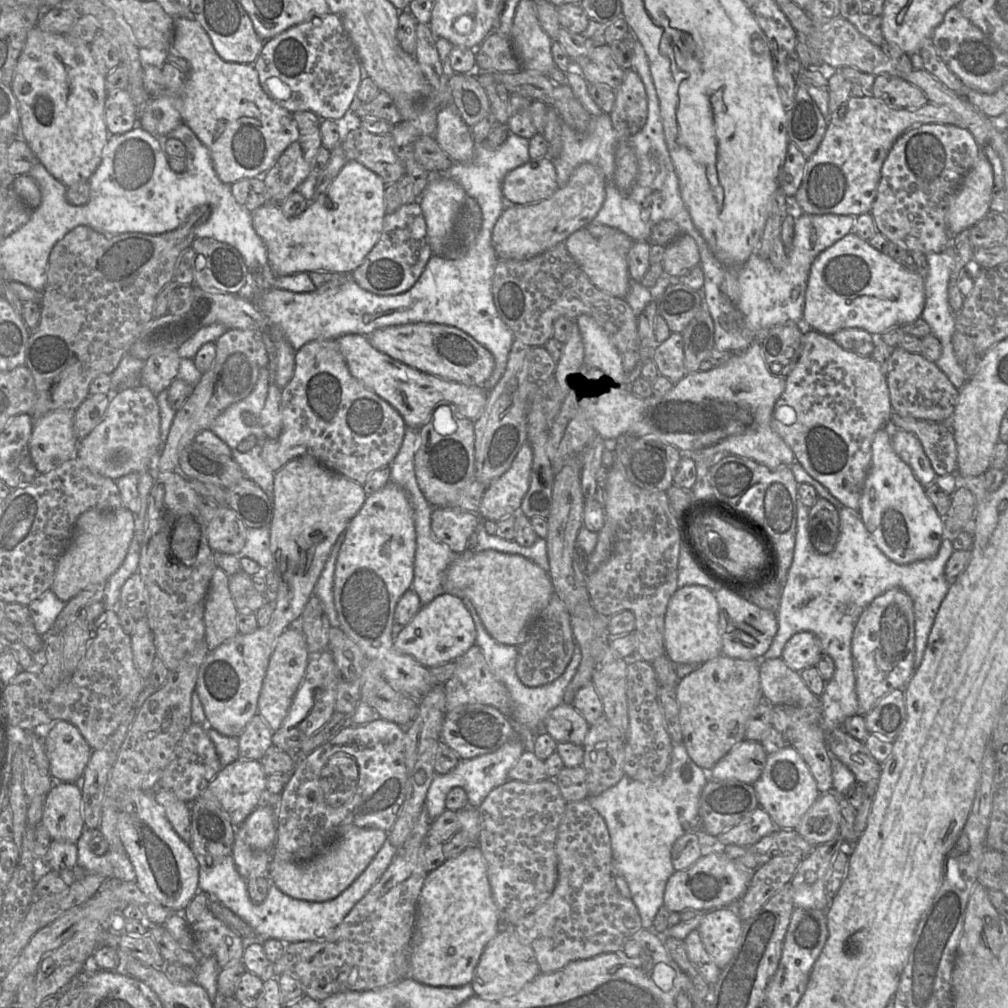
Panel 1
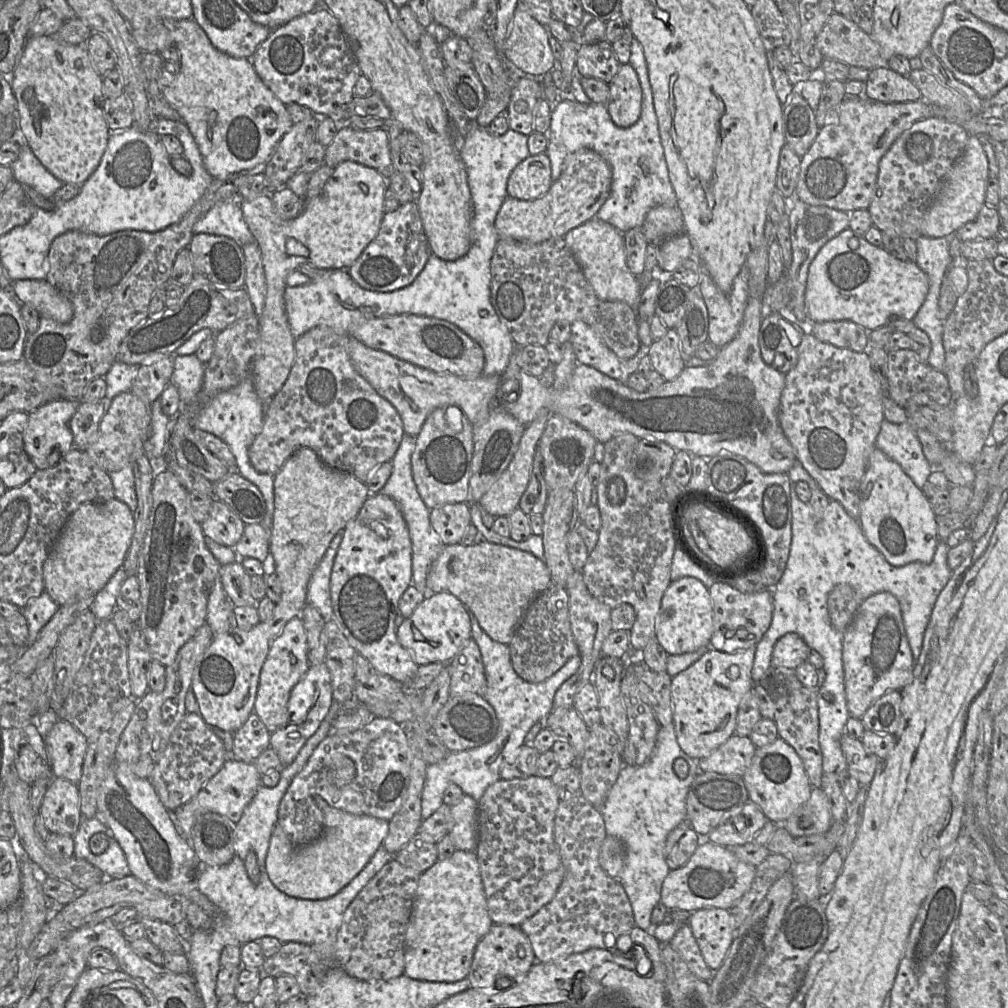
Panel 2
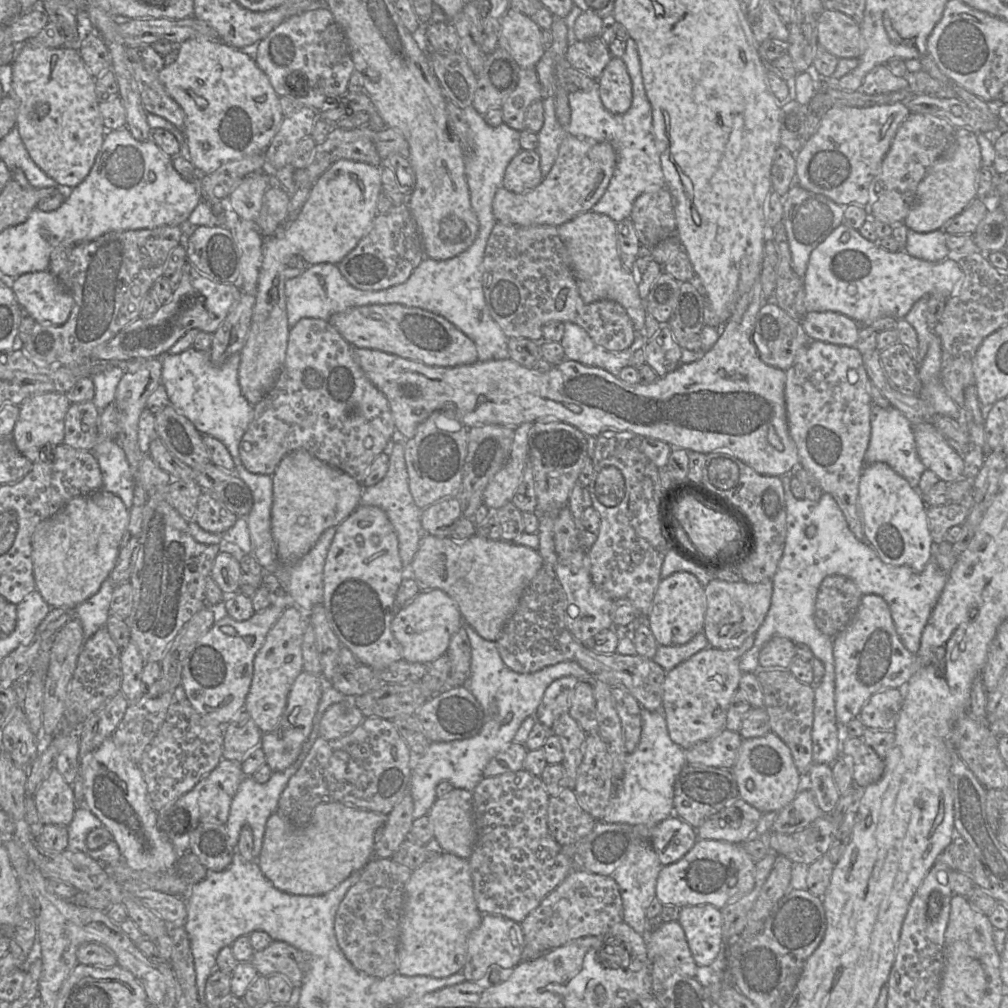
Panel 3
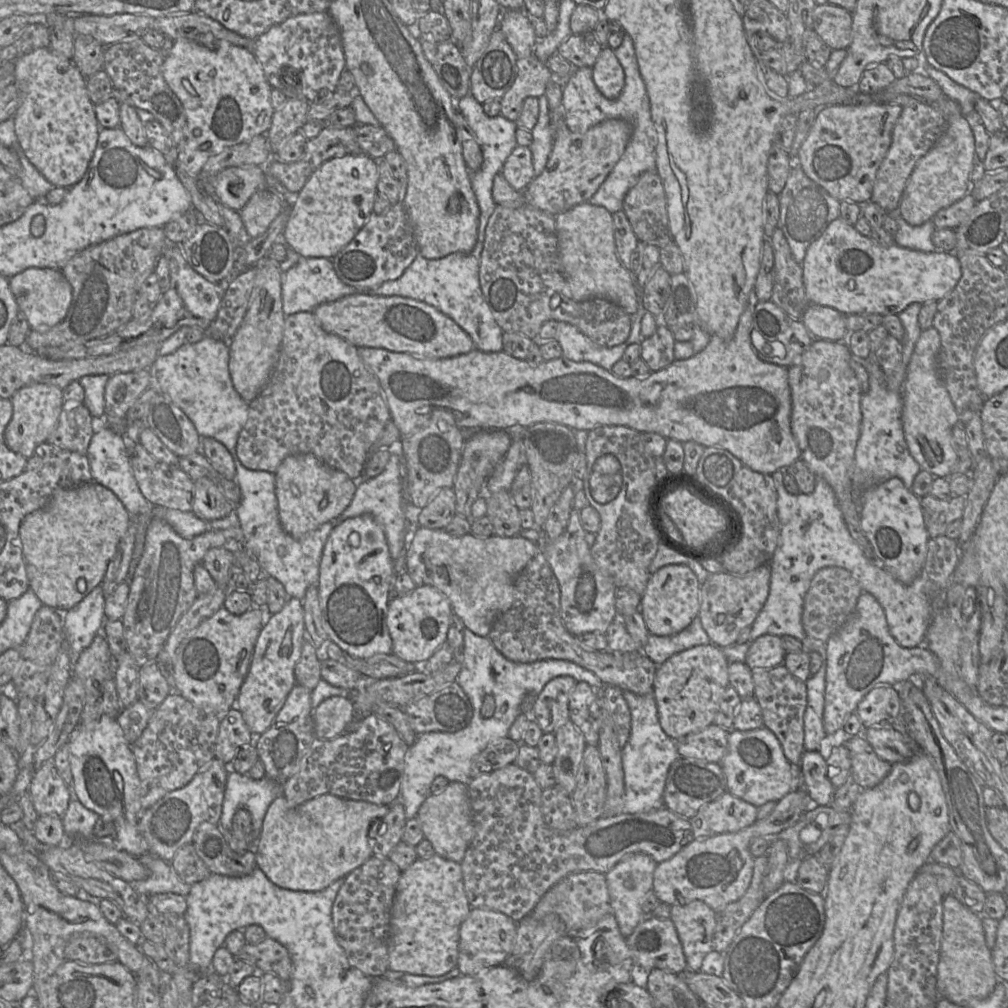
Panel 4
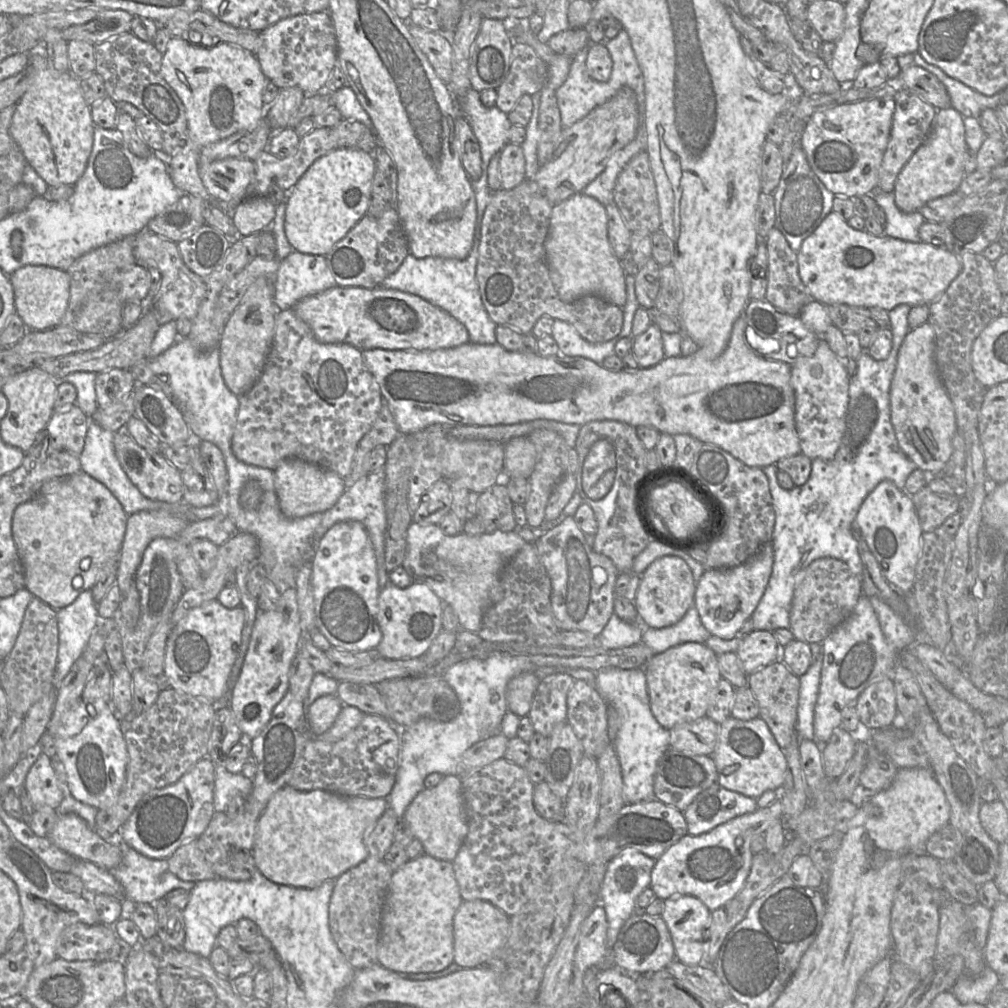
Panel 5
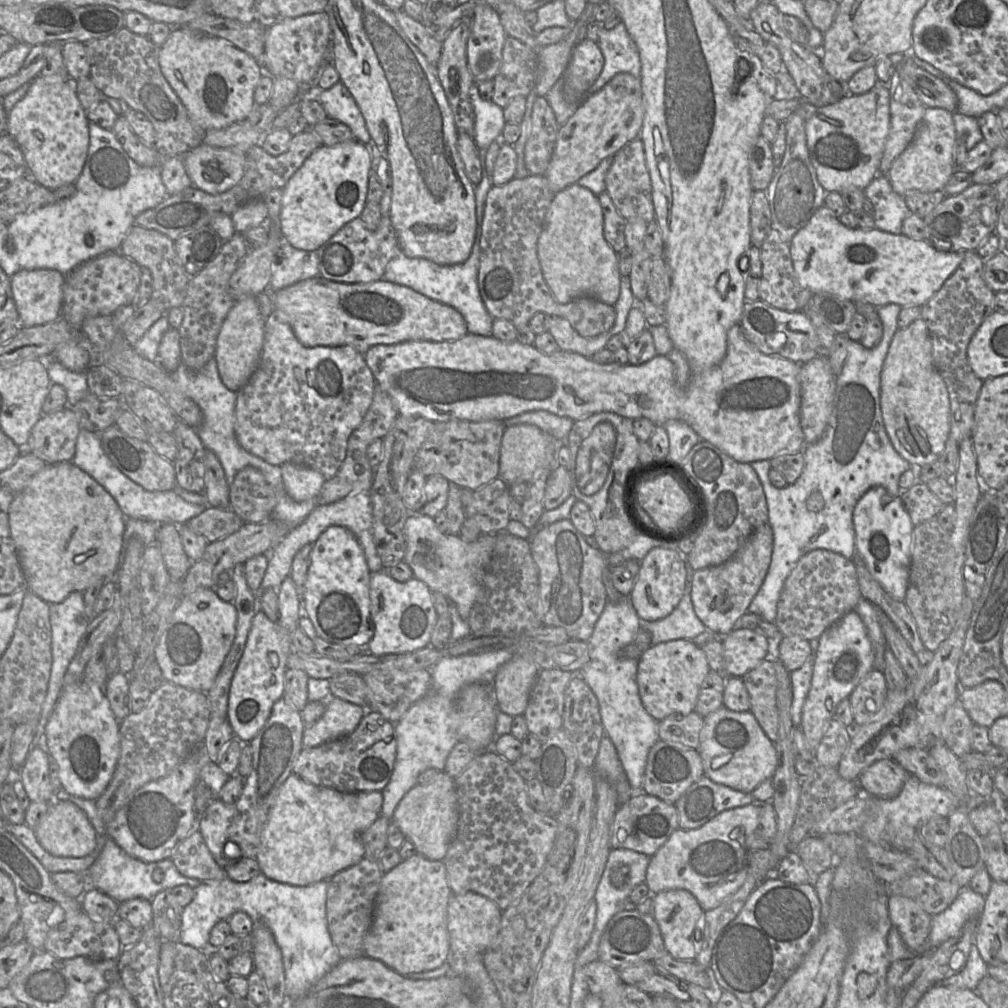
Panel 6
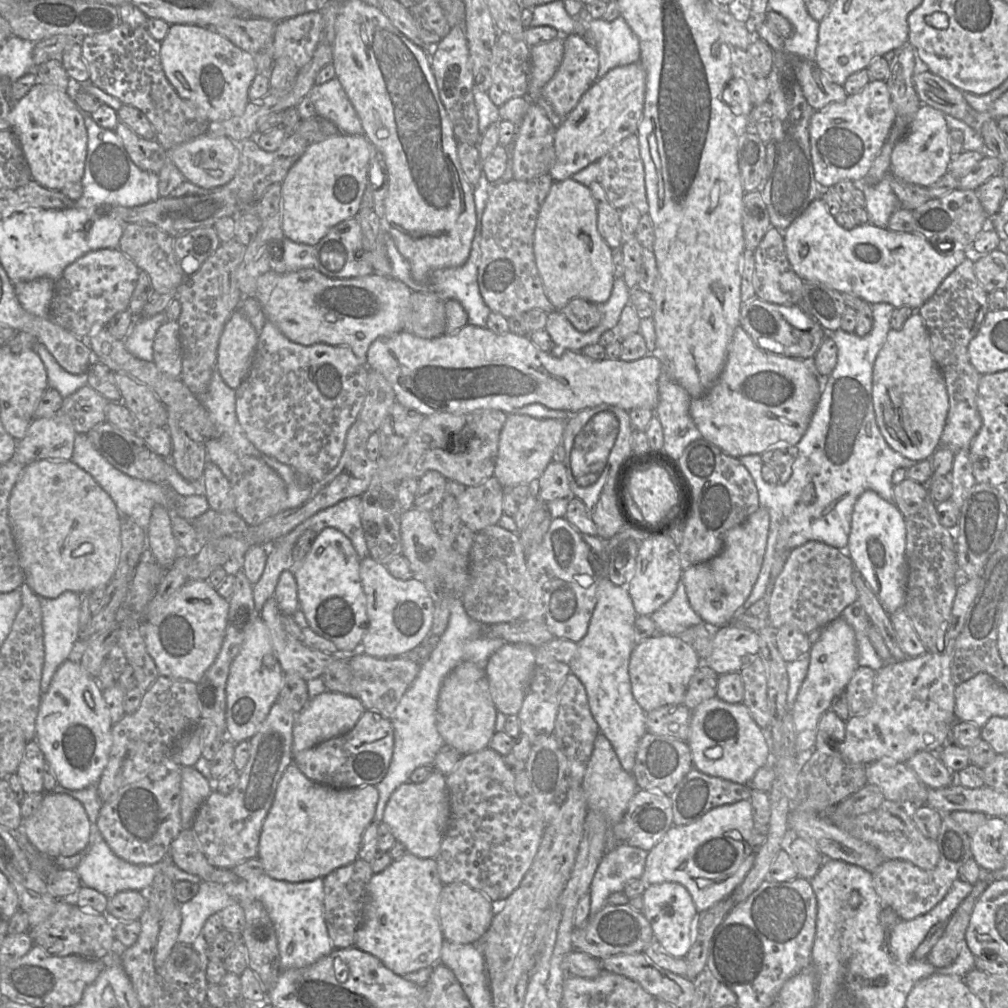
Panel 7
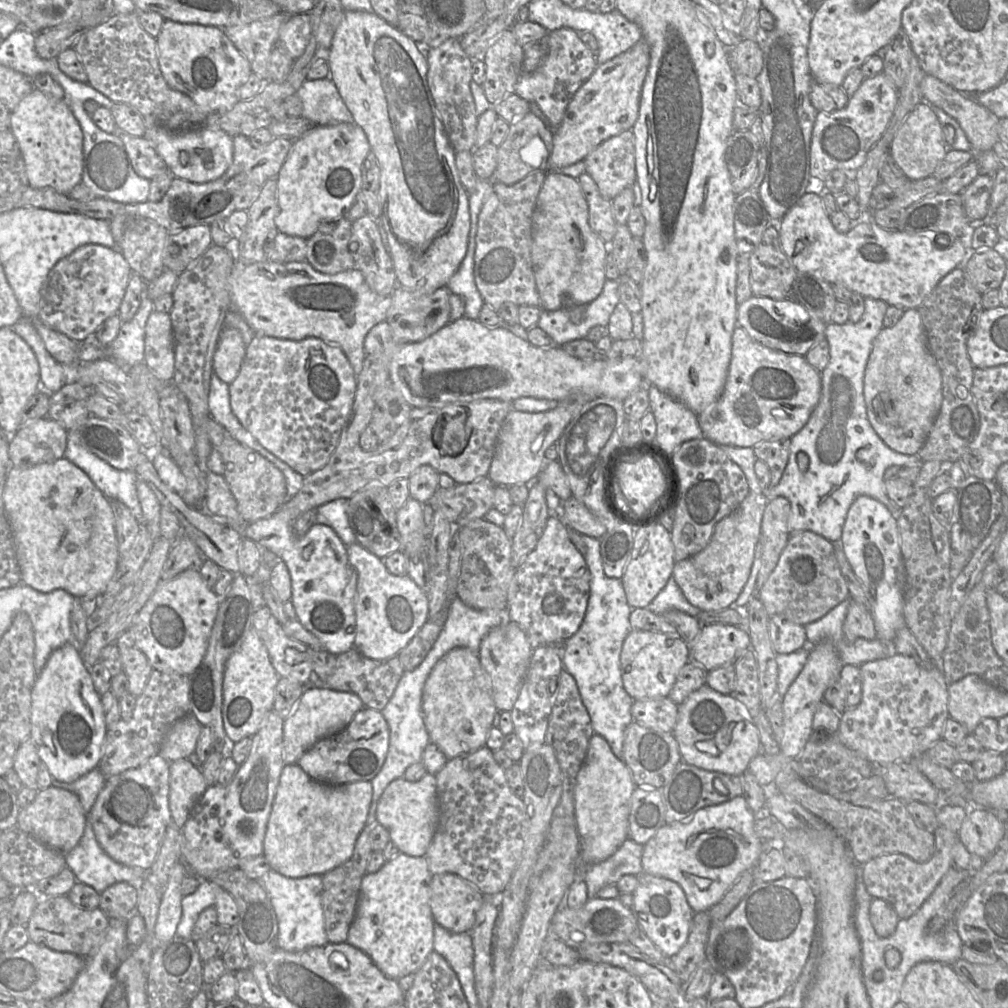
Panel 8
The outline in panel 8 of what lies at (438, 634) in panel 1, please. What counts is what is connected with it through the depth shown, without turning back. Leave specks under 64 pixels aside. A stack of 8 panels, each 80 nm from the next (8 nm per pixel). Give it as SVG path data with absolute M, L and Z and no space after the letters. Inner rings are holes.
M350 544L346 550L349 563L357 573L354 648L371 659L396 656L428 620L427 595L409 576L390 573L382 559L360 544Z

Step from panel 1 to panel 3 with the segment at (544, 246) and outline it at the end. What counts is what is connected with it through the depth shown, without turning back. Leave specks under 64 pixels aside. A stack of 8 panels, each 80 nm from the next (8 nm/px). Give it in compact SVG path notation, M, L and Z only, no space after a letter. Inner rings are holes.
M567 133L559 146L550 172L533 190L517 194L500 187L493 200L496 222L522 227L551 225L558 227L580 214L591 211L604 195L613 176L616 153L608 142L595 142Z

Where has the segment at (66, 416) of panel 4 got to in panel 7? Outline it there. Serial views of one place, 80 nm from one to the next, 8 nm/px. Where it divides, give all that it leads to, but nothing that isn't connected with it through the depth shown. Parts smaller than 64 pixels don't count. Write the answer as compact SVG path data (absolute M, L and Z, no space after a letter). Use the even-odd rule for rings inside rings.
M61 413L34 418L27 427L24 437L16 442L14 454L10 460L24 466L40 460L71 460L75 434L69 419Z

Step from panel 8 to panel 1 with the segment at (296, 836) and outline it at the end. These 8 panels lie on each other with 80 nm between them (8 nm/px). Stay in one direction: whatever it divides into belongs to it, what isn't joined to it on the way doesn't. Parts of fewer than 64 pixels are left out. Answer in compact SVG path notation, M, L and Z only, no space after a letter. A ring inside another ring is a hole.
M352 827L343 831L330 846L314 858L292 863L275 860L271 856L268 878L286 895L308 902L325 902L339 896L366 869L381 846L388 832L381 829Z

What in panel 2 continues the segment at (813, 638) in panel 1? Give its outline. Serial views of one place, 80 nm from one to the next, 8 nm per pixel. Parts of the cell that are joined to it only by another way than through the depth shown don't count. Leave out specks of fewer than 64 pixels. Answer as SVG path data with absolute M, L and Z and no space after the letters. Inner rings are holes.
M787 633L776 642L771 659L774 668L796 669L807 661L811 648L796 633Z

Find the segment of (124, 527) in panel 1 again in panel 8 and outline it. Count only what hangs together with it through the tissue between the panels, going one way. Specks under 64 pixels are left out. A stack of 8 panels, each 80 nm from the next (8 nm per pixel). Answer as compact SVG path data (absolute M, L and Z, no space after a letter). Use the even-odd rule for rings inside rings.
M65 457L29 468L10 467L2 497L14 539L21 582L42 593L63 589L74 598L105 592L119 559L114 515L109 499L80 468Z

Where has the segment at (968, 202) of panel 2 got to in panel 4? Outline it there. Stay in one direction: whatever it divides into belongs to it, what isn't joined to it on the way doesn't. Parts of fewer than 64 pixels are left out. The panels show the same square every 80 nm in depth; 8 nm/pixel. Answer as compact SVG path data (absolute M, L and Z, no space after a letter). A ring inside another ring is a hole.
M949 116L946 118L947 127L934 146L917 162L906 188L903 192L899 209L904 220L912 225L921 225L942 208L948 207L963 198L966 194L971 194L973 182L971 181L971 171L975 152L975 138L972 129L965 116Z

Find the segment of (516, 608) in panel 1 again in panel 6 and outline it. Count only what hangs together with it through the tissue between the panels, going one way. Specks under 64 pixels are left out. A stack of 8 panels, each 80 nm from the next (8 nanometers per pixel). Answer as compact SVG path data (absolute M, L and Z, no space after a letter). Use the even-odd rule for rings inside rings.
M410 513L404 525L406 551L404 562L411 568L413 576L424 582L429 589L443 594L455 604L465 621L480 590L480 575L490 561L496 534L484 533L473 542L464 541L458 534L443 534L432 517Z

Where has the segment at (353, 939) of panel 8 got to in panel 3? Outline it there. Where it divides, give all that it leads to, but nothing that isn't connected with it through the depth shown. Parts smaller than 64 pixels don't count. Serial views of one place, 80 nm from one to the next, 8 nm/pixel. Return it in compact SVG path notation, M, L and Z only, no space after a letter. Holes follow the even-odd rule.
M443 853L435 859L428 859L421 866L411 872L410 878L405 886L405 903L399 926L399 948L398 948L398 970L403 976L428 976L432 978L446 978L461 972L467 952L467 940L470 934L480 925L483 914L478 910L474 897L473 882L469 862L453 854Z

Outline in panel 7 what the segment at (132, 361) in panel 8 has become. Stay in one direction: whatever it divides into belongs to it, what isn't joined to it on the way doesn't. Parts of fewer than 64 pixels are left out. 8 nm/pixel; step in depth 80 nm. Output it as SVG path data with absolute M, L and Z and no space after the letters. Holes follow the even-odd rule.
M163 312L150 318L133 318L131 329L123 339L126 350L139 359L152 361L155 334L166 321L167 317Z

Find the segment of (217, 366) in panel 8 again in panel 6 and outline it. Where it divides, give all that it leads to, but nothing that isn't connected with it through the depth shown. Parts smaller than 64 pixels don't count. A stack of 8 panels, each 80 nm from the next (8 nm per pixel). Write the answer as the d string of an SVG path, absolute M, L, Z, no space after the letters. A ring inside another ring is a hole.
M254 296L235 301L223 322L217 339L215 358L222 383L235 393L248 383L258 367L264 343L264 327L265 318Z

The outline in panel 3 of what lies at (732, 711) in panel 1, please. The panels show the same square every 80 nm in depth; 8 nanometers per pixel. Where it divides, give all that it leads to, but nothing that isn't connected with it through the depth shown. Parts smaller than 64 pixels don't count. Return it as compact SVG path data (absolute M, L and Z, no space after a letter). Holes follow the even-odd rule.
M755 635L731 650L708 646L666 673L663 684L663 713L671 740L683 750L709 740L726 729L731 700L739 690L741 657L752 648Z

